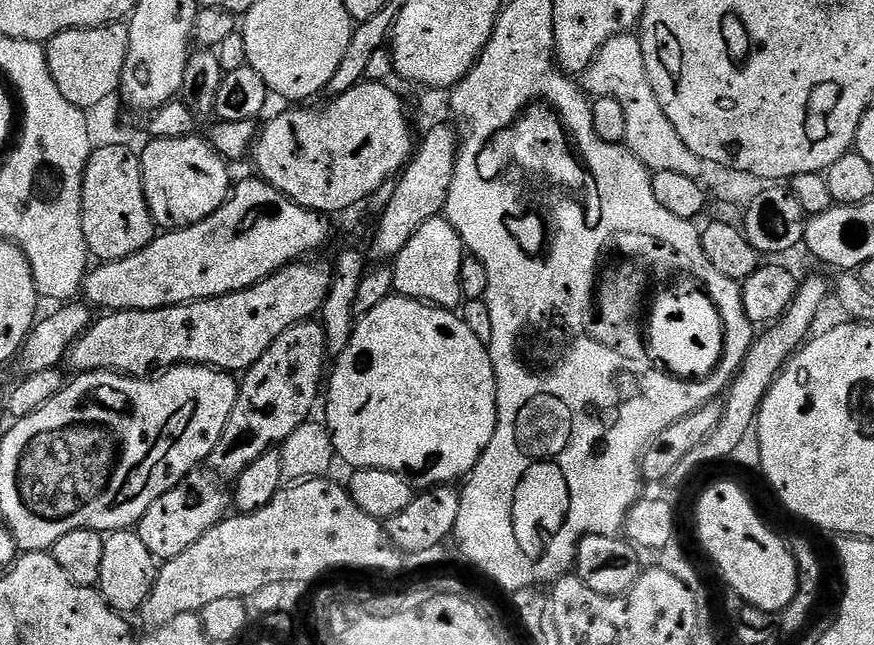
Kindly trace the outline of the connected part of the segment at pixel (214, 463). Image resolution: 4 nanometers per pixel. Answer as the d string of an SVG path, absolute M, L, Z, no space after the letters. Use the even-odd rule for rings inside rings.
M305 322L295 324L281 334L270 350L266 350L266 354L262 354L262 358L258 358L258 362L243 373L226 430L222 430L218 446L214 446L206 461L207 467L221 481L235 481L242 470L254 462L254 458L282 445L310 420L312 407L322 396L322 381L326 376L324 360L324 326L319 322Z

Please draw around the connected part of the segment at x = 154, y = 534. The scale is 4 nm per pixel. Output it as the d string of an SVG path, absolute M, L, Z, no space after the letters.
M197 470L190 473L178 486L174 486L174 490L162 494L162 498L158 498L158 502L154 502L150 510L142 514L138 525L146 550L150 550L150 554L160 562L178 558L178 554L190 550L190 546L194 546L194 542L198 542L198 538L202 538L206 530L225 519L224 507L229 507L230 496L226 488L224 492L223 487L225 485L215 475Z

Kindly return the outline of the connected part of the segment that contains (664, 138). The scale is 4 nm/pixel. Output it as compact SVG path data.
M623 32L602 50L594 58L588 71L583 73L582 87L589 97L610 96L622 102L622 110L626 110L626 138L624 144L639 160L647 166L648 171L661 172L671 170L673 174L686 174L686 178L700 180L706 165L703 160L682 142L678 130L666 118L658 98L654 98L654 86L650 86L650 78L646 74L646 62L642 58L642 42L639 35L632 32Z

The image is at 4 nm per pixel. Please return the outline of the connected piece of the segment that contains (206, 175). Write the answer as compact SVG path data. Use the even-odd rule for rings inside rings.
M196 134L186 136L165 136L163 138L149 139L144 152L140 156L142 178L144 179L144 193L148 209L152 215L152 223L160 230L175 230L189 228L214 214L224 205L230 195L234 180L228 177L229 161L225 160L209 143L207 139L199 140Z

